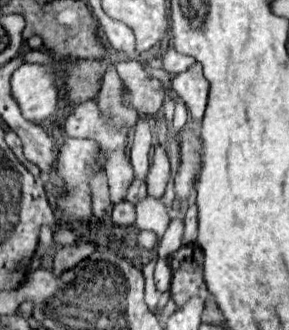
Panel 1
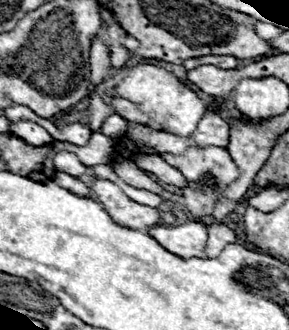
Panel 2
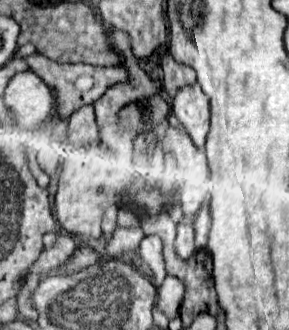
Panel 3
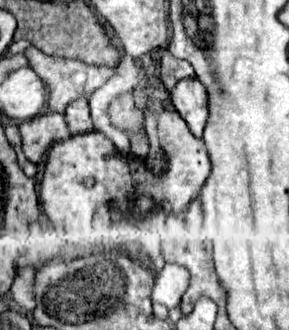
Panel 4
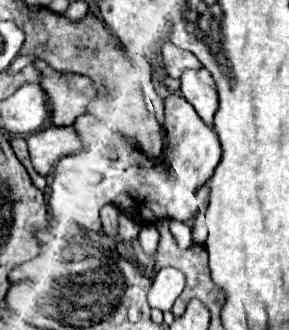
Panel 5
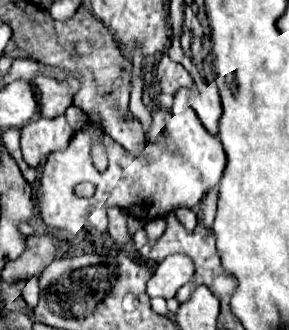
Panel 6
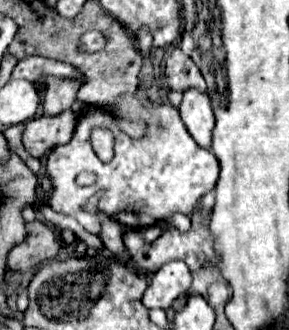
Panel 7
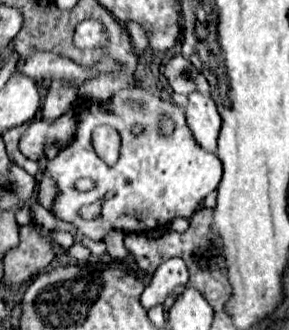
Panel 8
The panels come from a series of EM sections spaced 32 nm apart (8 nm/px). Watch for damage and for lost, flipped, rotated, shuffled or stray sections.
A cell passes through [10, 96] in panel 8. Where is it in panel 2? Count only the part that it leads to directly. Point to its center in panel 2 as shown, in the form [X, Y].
[259, 100]

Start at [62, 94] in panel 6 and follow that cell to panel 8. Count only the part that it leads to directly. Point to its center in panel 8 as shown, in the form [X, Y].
[61, 98]

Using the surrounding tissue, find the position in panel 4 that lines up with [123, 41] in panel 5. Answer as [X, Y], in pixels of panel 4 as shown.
[116, 26]

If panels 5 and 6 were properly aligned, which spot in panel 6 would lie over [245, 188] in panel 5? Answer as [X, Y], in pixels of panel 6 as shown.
[250, 195]

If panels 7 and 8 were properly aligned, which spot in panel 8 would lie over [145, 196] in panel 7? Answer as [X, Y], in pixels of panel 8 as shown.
[148, 198]

